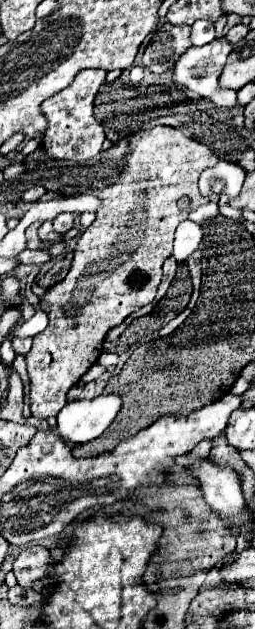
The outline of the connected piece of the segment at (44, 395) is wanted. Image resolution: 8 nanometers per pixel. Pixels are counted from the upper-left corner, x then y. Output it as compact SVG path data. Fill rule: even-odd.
M154 127L132 135L126 171L114 185L98 193L104 203L96 211L96 221L82 233L82 237L78 237L72 267L66 279L50 287L48 293L40 299L40 307L48 311L50 323L34 337L32 349L26 353L32 417L56 417L58 411L68 403L68 389L80 381L80 377L96 363L98 355L102 353L102 343L108 329L120 325L130 313L154 301L158 283L162 279L162 263L172 255L176 227L188 219L190 211L208 203L208 199L202 197L198 189L198 177L204 169L216 163L216 153L174 127Z

